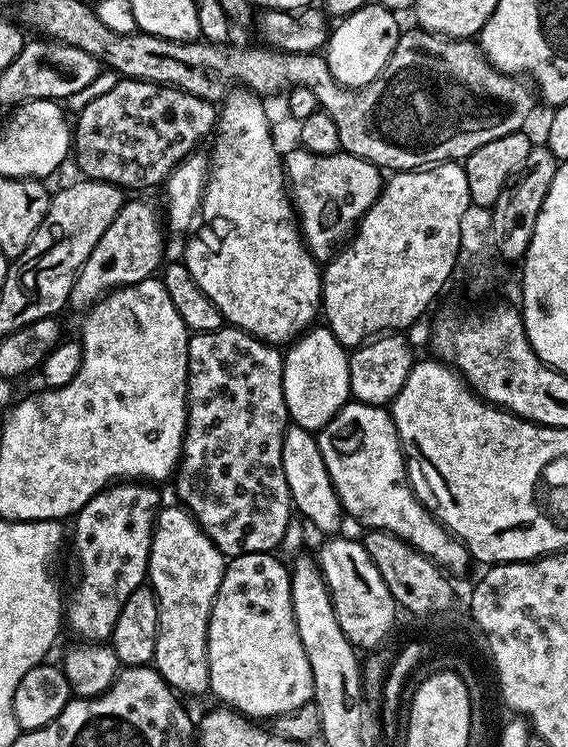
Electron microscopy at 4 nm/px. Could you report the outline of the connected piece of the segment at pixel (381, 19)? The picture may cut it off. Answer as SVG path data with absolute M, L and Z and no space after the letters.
M369 2L354 10L354 14L343 17L333 32L331 29L326 40L326 59L332 76L345 88L353 90L365 88L367 84L374 82L374 78L378 78L398 46L402 25L396 20L399 20L397 13L386 10L379 2Z

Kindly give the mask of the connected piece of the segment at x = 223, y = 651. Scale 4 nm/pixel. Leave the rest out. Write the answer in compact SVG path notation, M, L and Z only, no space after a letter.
M247 552L241 556L231 557L227 561L224 577L218 586L218 594L214 598L214 606L208 623L208 686L211 695L216 695L223 705L229 706L250 718L256 716L269 716L275 718L296 710L298 706L309 703L312 695L312 671L310 662L306 658L306 650L302 646L302 638L298 638L298 626L292 609L292 578L289 569L279 560L279 555L270 552Z

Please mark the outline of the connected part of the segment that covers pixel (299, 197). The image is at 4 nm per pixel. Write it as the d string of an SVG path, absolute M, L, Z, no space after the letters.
M296 146L286 156L286 180L309 251L317 261L327 262L353 235L360 220L379 198L382 172L369 160L343 150L320 156L309 148Z

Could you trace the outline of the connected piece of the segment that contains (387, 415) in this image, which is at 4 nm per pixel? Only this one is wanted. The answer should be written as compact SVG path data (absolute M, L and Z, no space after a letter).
M349 402L340 409L340 413L326 427L315 433L318 450L322 454L322 462L326 462L326 470L332 479L334 490L340 499L341 509L348 512L365 529L381 528L384 532L393 532L407 544L413 544L416 549L429 560L439 566L445 573L464 572L470 565L467 548L462 541L457 540L431 511L424 509L424 504L412 493L412 488L404 479L408 472L404 469L406 457L400 446L400 436L396 433L396 423L387 407L375 404Z

